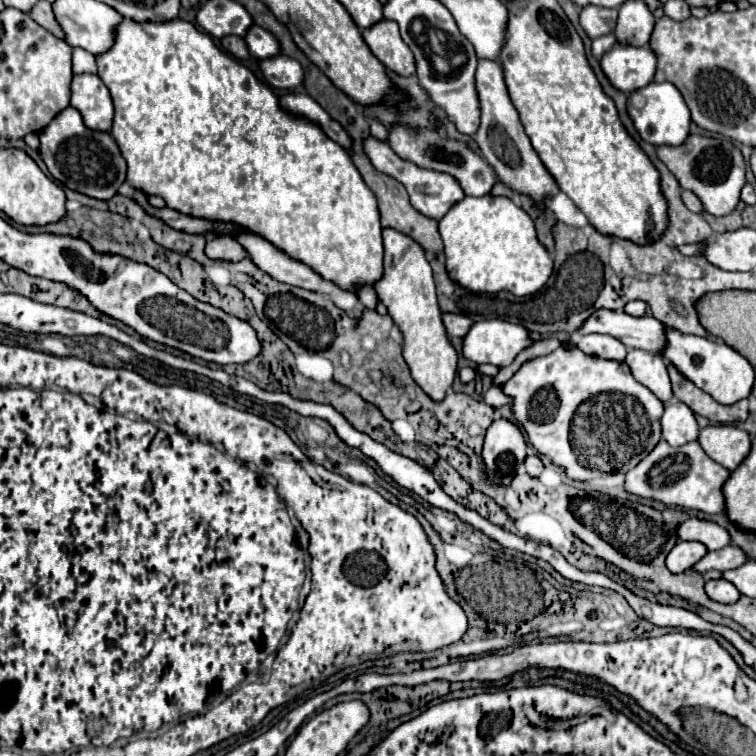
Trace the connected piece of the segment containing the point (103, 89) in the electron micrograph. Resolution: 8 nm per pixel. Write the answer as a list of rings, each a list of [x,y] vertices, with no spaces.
[[[74,75],[70,85],[70,105],[80,111],[84,125],[92,131],[112,131],[114,105],[108,87],[98,75]]]

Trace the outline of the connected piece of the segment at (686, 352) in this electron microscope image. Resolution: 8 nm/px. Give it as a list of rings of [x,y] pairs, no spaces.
[[[672,327],[664,329],[664,349],[660,351],[662,357],[666,357],[686,379],[690,379],[696,387],[712,395],[722,405],[732,405],[744,397],[750,395],[752,383],[754,383],[754,367],[732,347],[726,343],[718,343],[714,337],[698,337],[698,335],[686,335]]]

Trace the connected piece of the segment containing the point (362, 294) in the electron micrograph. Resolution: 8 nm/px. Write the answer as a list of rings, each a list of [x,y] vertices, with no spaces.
[[[362,287],[358,291],[358,299],[362,301],[362,305],[366,309],[376,309],[376,305],[378,305],[378,295],[376,295],[374,287]]]

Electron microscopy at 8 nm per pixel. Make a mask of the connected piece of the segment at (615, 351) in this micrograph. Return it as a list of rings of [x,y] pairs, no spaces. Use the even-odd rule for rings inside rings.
[[[584,335],[576,343],[584,353],[602,357],[602,359],[614,359],[614,361],[624,361],[624,355],[628,353],[626,347],[610,337],[610,335]]]

